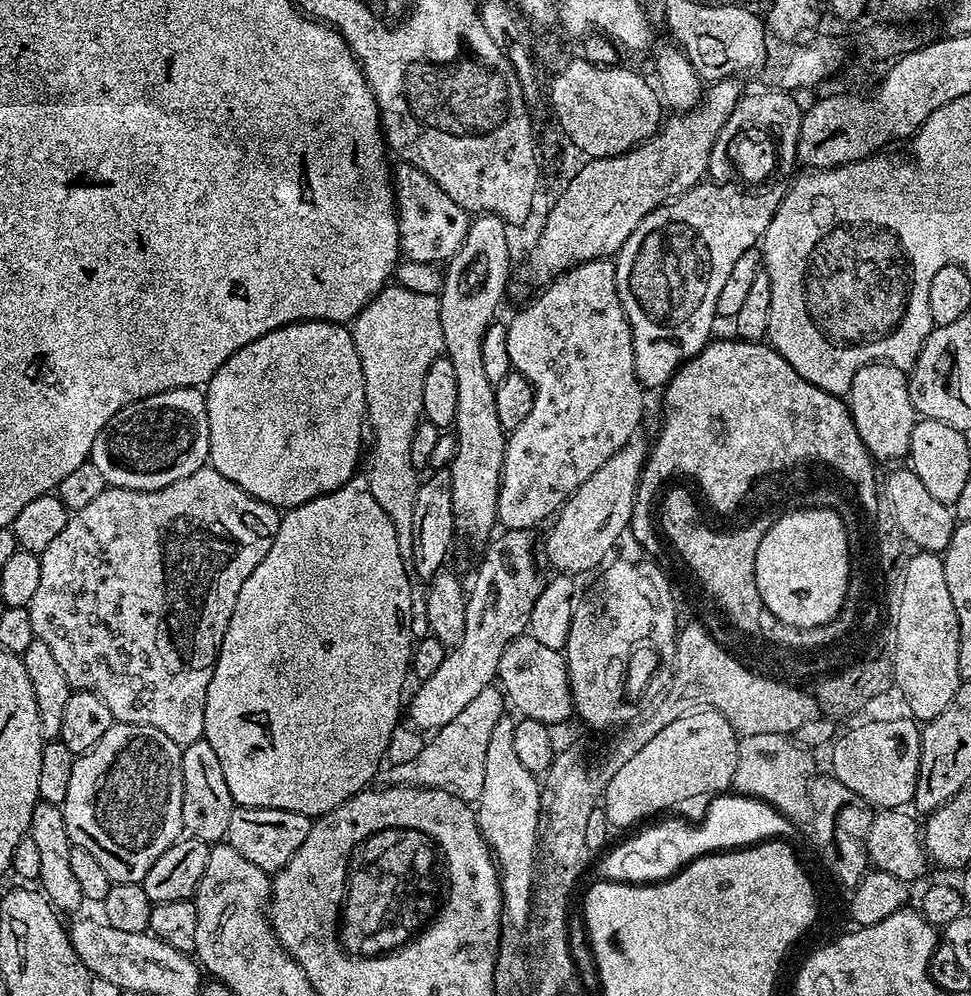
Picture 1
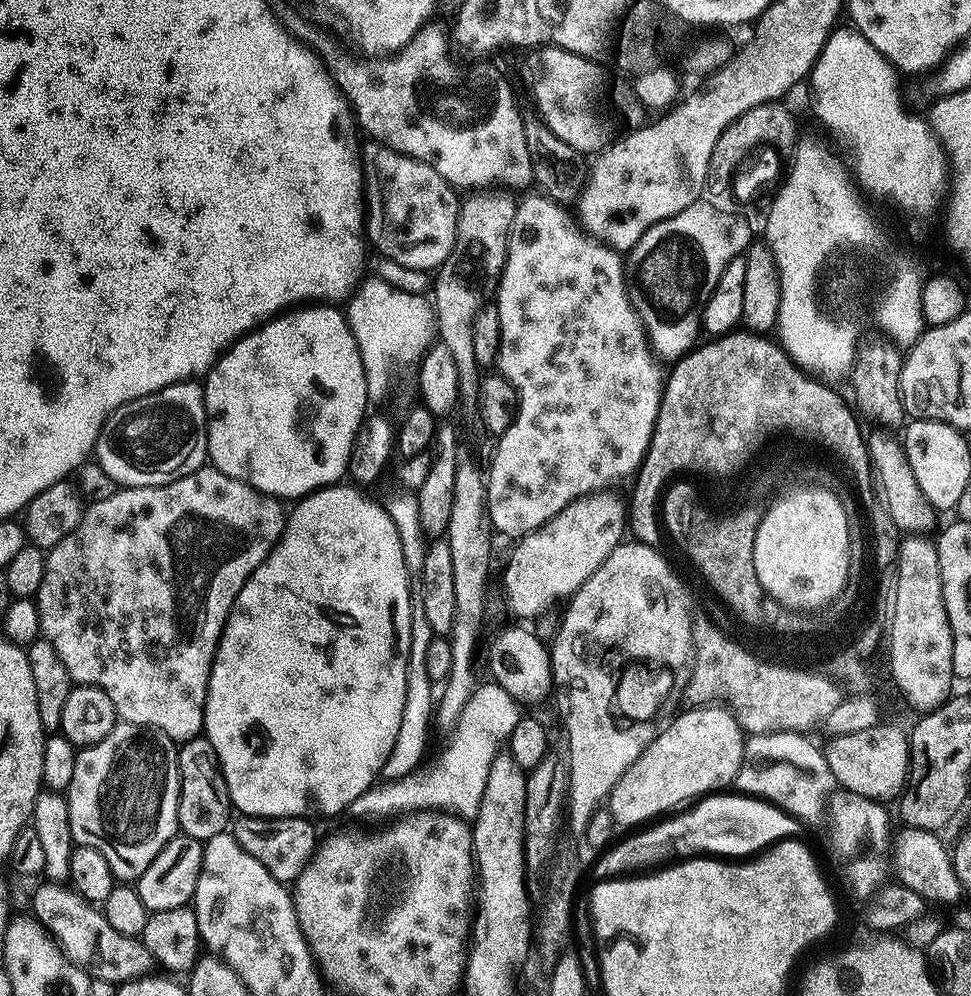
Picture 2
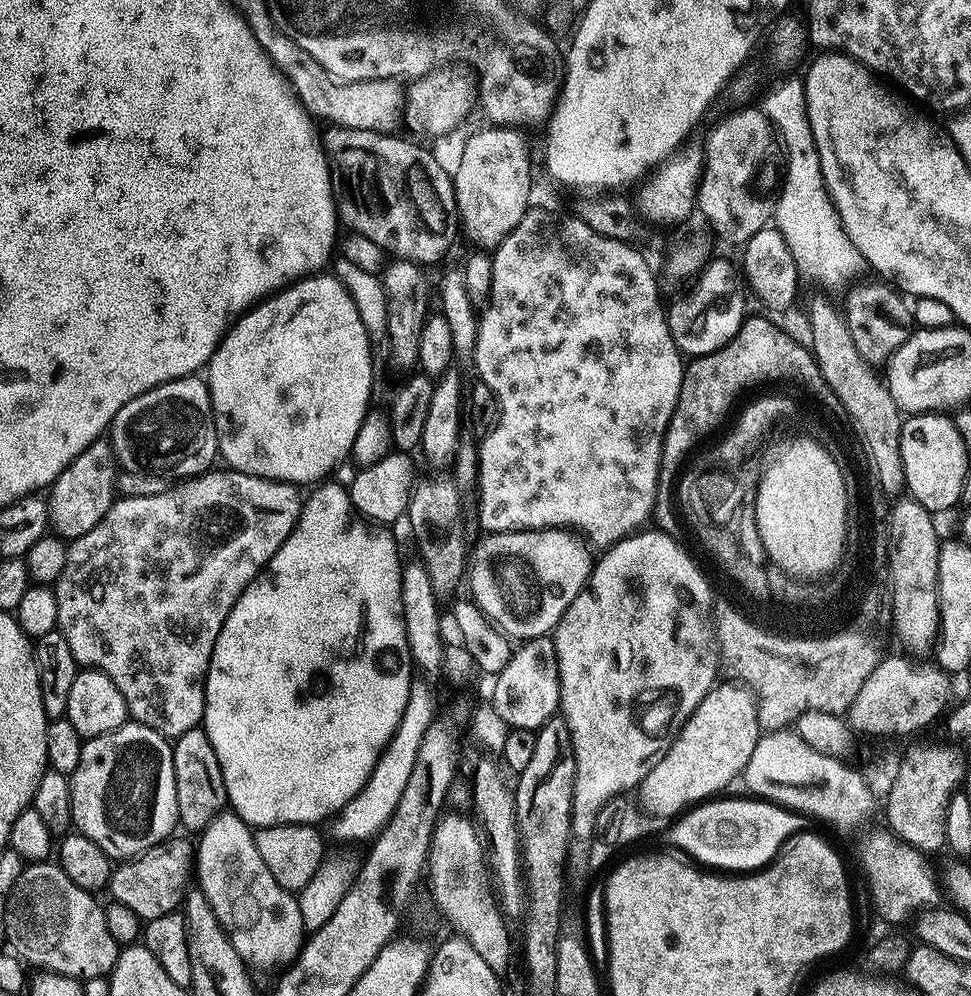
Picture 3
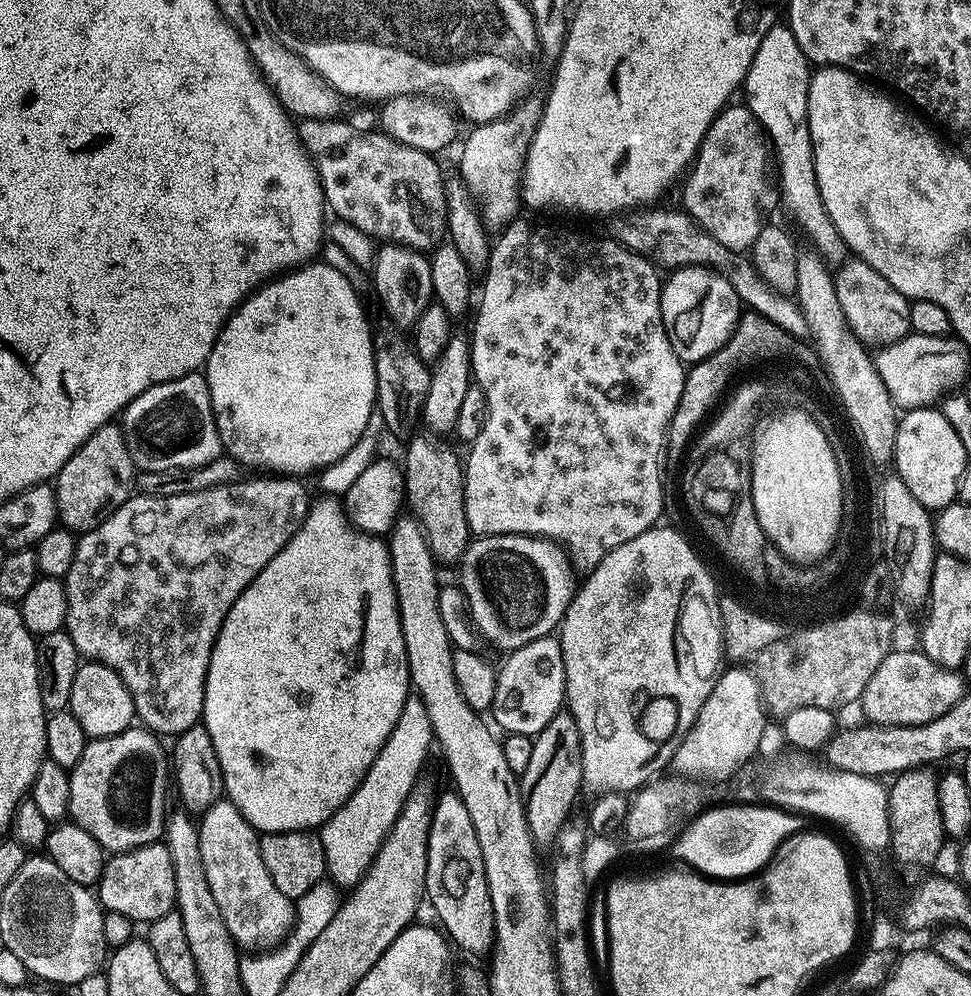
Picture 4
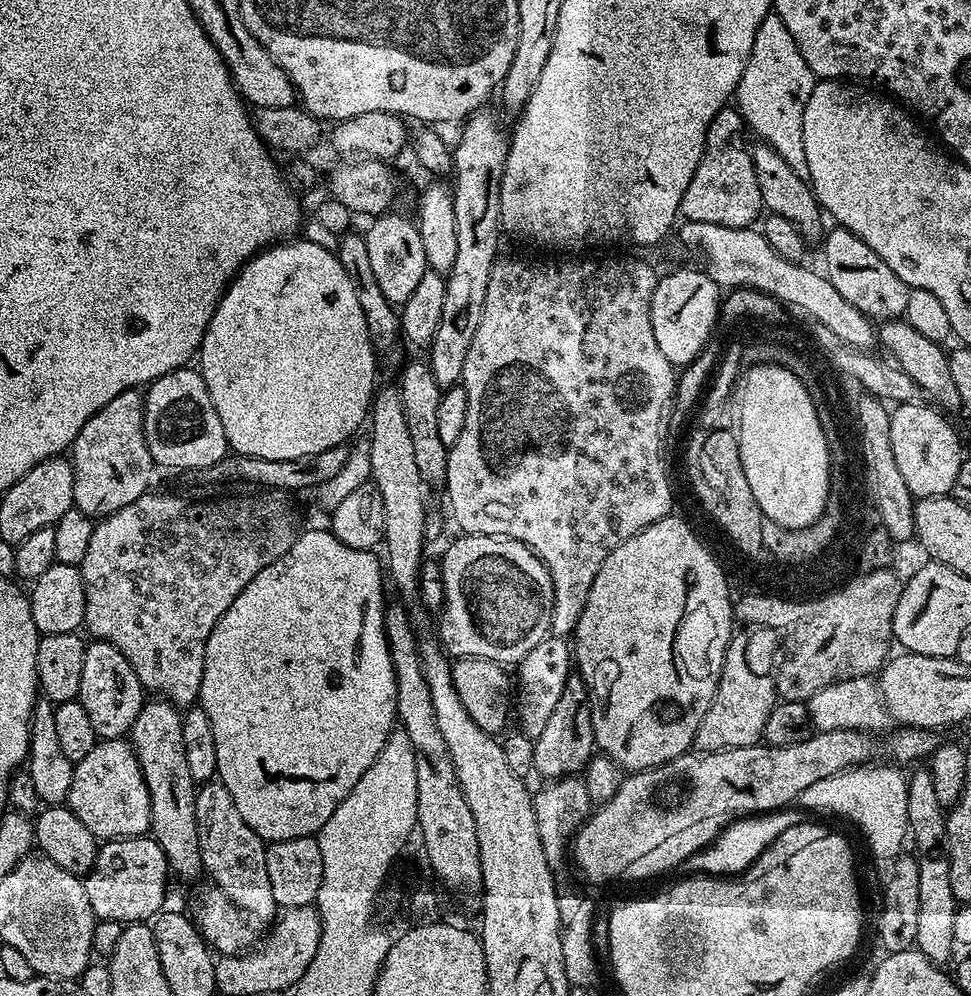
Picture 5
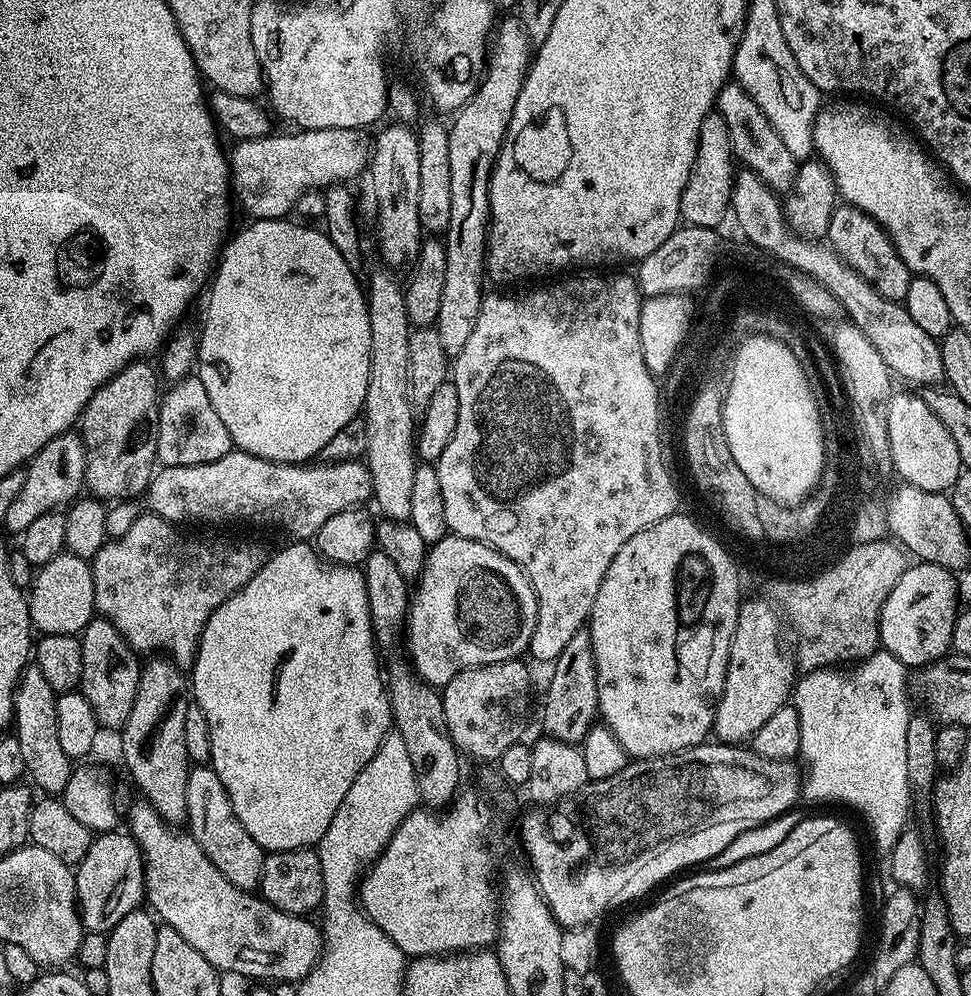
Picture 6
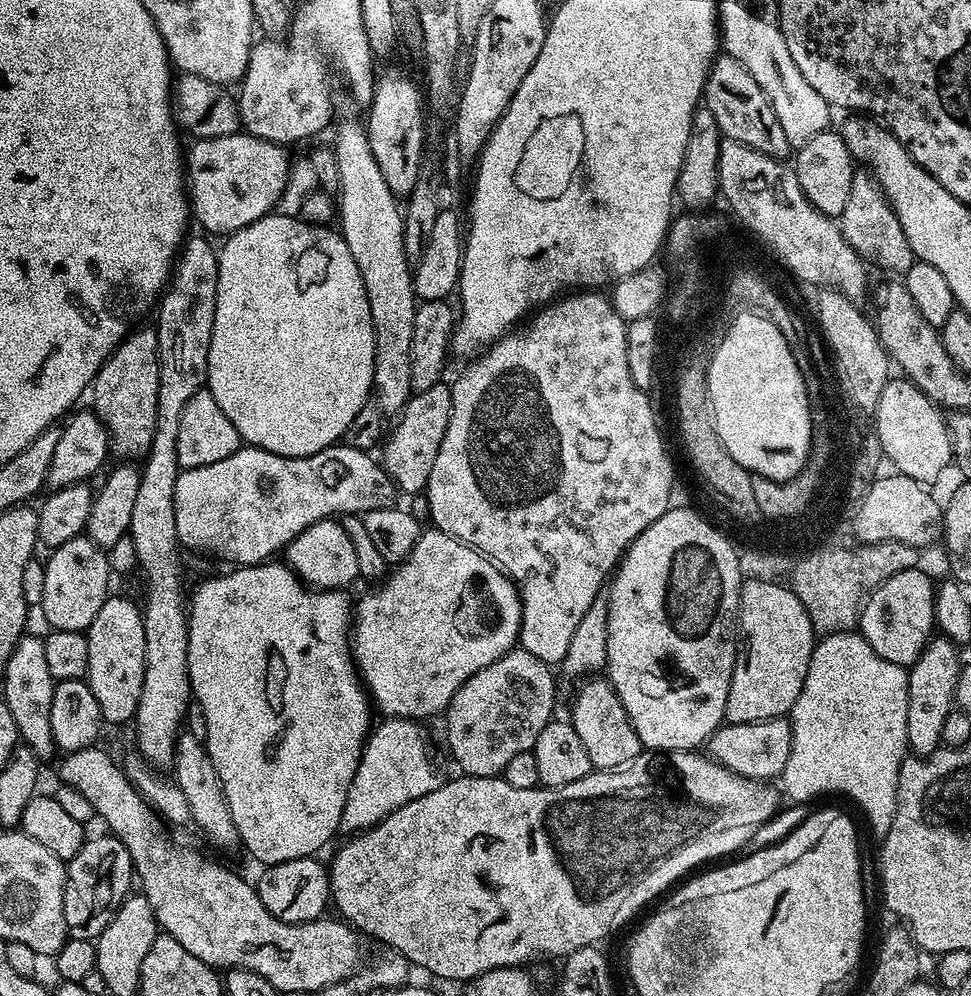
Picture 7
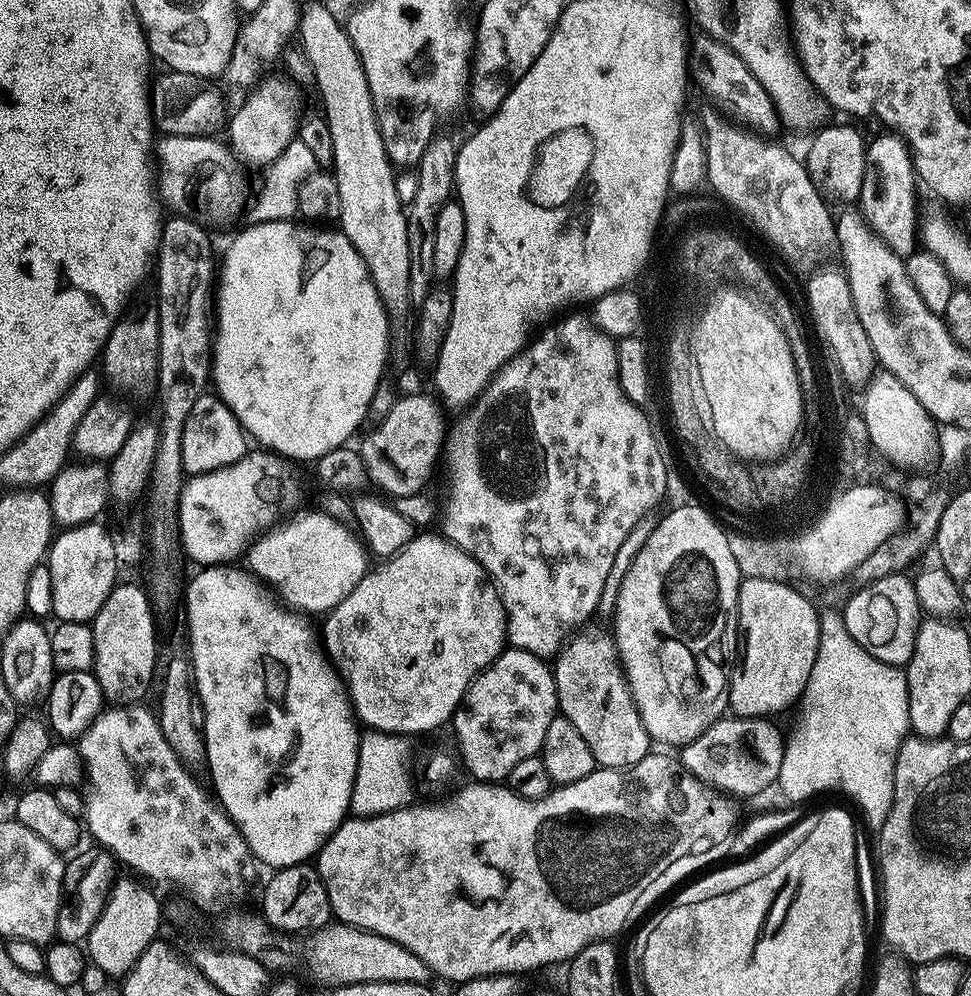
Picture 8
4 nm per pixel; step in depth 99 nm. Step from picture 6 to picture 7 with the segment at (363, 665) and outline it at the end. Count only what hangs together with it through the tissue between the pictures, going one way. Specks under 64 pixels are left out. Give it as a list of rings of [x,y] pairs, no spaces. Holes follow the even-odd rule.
[[[265,562],[252,567],[236,566],[232,568],[233,572],[228,572],[225,576],[212,576],[209,580],[202,581],[197,586],[196,593],[193,596],[191,593],[188,612],[188,677],[192,683],[195,703],[200,704],[202,714],[206,714],[206,747],[214,762],[214,770],[218,770],[218,778],[222,782],[234,826],[240,835],[240,844],[248,847],[249,854],[260,866],[290,862],[303,856],[315,857],[316,851],[326,847],[328,839],[340,832],[346,794],[360,765],[364,741],[368,739],[370,725],[373,723],[370,697],[360,679],[354,648],[350,643],[354,604],[351,599],[348,601],[349,593],[344,590],[317,590],[306,586],[287,563],[276,563]]]

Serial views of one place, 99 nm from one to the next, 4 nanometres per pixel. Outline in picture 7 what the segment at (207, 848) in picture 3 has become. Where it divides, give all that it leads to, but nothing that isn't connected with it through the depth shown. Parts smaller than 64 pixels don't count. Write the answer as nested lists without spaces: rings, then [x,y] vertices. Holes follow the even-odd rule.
[[[187,730],[181,731],[176,738],[174,779],[182,794],[186,794],[186,802],[192,814],[191,821],[197,824],[218,847],[237,847],[240,844],[240,835],[234,826],[234,818],[230,814],[230,806],[226,802],[226,794],[218,778],[218,770],[214,770],[214,762],[210,758],[205,741],[194,738],[194,734]]]

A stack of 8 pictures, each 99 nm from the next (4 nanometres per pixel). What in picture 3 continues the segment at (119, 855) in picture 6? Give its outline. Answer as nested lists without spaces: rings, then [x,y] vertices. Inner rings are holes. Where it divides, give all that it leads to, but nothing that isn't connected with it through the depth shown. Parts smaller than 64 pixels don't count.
[[[172,838],[163,844],[157,844],[149,852],[144,852],[131,860],[117,863],[113,867],[112,880],[107,886],[107,891],[109,893],[112,892],[111,899],[115,903],[130,906],[130,910],[134,910],[134,914],[138,914],[141,921],[147,922],[154,918],[162,918],[162,914],[170,914],[177,911],[189,891],[188,876],[190,880],[190,873],[194,868],[194,848],[191,843],[188,845],[186,841],[176,839]]]

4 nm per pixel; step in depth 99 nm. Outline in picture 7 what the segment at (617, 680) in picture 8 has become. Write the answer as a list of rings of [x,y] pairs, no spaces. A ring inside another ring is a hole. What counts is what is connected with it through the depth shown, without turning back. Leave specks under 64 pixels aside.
[[[588,678],[580,686],[572,700],[570,723],[586,746],[593,769],[615,770],[631,764],[642,754],[642,745],[618,694],[604,678]]]

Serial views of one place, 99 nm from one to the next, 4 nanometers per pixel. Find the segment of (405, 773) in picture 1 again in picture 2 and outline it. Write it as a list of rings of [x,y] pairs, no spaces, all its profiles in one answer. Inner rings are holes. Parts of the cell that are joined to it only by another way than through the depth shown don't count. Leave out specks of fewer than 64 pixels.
[[[493,680],[483,681],[471,695],[453,728],[446,750],[429,775],[412,773],[400,780],[373,785],[354,800],[351,809],[373,814],[375,810],[392,808],[398,812],[398,808],[404,808],[404,816],[420,811],[442,811],[468,822],[474,820],[480,795],[485,790],[489,766],[493,764],[496,753],[494,738],[502,740],[513,732],[514,726],[522,719],[519,710],[519,703],[502,686]]]

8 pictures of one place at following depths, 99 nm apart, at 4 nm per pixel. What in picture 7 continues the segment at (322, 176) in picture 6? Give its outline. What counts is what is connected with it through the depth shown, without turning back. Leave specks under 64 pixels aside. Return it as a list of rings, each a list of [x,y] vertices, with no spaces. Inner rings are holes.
[[[243,130],[222,138],[197,139],[193,144],[196,145],[190,150],[187,149],[186,152],[186,191],[190,197],[191,215],[195,223],[197,220],[205,228],[203,229],[205,233],[237,232],[258,222],[277,207],[292,165],[292,158],[289,158],[287,154],[289,151],[283,145],[257,136],[249,136]]]

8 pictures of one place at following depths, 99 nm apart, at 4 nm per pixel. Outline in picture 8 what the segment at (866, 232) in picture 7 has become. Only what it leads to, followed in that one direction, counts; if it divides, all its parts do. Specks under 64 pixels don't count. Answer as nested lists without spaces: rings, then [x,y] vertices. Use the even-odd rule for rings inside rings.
[[[884,130],[881,136],[867,141],[866,174],[862,178],[862,190],[858,201],[864,219],[894,250],[905,258],[917,251],[916,244],[916,166],[912,163],[912,151],[903,136],[892,130]]]

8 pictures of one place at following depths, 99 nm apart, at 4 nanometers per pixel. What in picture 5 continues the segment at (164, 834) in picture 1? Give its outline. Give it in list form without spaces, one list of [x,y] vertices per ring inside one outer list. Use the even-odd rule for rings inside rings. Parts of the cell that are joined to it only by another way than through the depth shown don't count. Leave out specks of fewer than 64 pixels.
[[[127,739],[100,740],[94,746],[94,750],[86,754],[86,758],[75,761],[74,778],[70,782],[70,794],[66,806],[100,842],[143,836],[151,829],[150,790],[146,790],[146,778],[142,774],[136,752]]]

